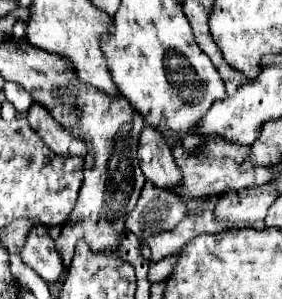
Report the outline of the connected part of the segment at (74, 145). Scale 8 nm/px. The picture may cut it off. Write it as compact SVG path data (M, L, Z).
M32 104L28 110L28 122L56 156L86 156L86 144L76 140L70 130L56 124L56 120L52 120L52 116L48 116L46 108L40 104Z

